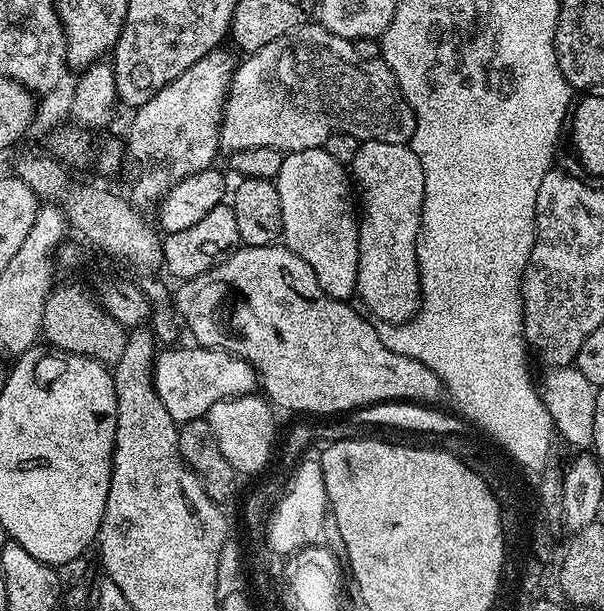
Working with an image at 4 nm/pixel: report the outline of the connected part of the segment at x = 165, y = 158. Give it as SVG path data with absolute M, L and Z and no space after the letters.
M220 47L209 51L209 55L205 55L201 59L197 59L197 63L193 63L193 67L189 67L185 71L181 71L181 75L177 75L177 79L170 81L165 87L161 87L161 91L157 91L146 101L145 104L138 106L134 110L135 113L131 117L131 130L125 136L125 157L131 161L131 193L129 192L129 200L136 209L147 211L147 208L158 206L160 199L173 188L177 183L181 183L181 179L185 179L189 175L193 175L197 171L205 171L212 168L216 164L215 156L220 156L221 150L219 147L219 131L221 129L221 119L223 118L223 104L227 98L227 92L231 86L231 76L235 74L237 57L230 48Z

